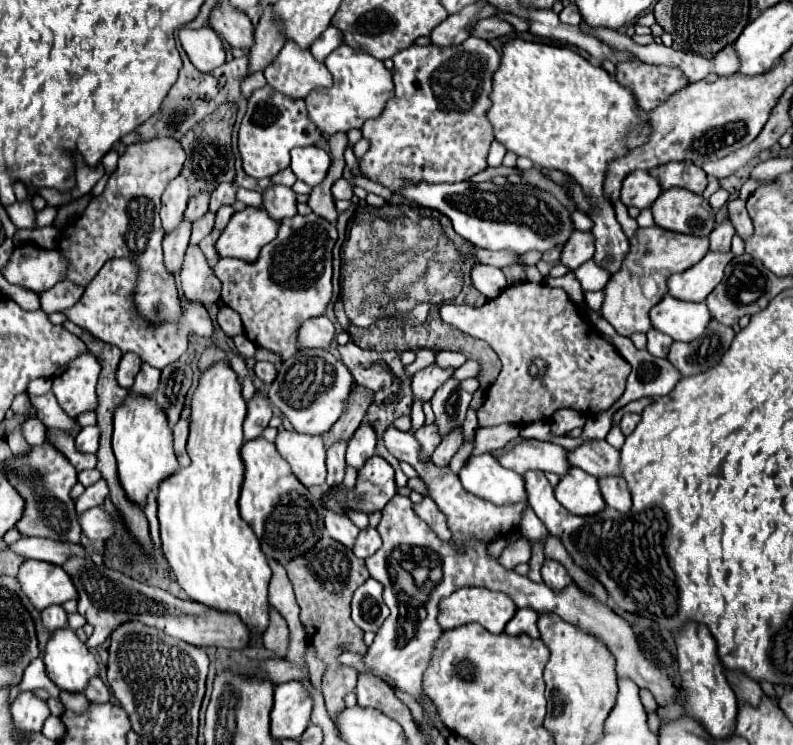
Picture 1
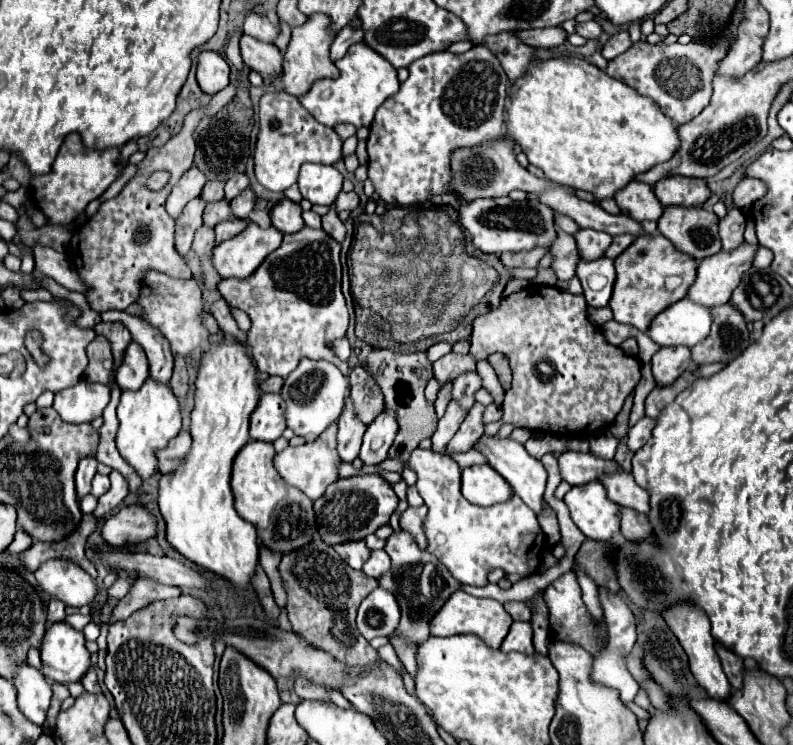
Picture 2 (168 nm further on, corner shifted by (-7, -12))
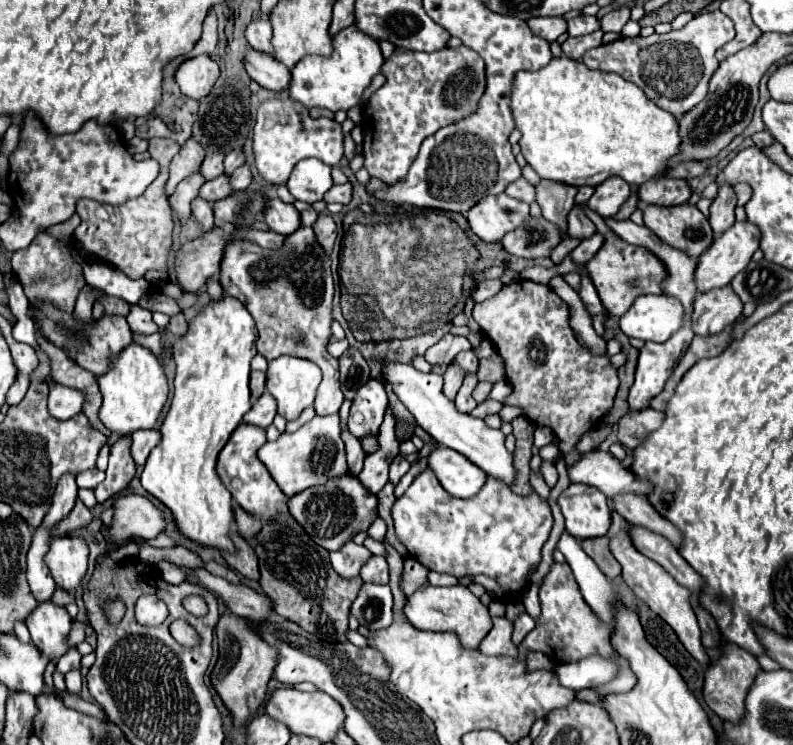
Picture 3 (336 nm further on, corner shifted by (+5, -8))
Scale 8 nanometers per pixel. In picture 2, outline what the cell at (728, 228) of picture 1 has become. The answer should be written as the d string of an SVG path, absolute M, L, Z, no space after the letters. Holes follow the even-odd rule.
M730 208L728 214L720 220L720 240L722 240L722 250L734 250L740 240L744 240L744 214L740 208Z

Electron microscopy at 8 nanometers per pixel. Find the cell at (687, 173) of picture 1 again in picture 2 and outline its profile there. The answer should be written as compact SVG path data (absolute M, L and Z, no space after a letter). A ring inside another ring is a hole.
M668 176L656 182L654 194L662 206L702 206L710 198L710 190L702 178Z

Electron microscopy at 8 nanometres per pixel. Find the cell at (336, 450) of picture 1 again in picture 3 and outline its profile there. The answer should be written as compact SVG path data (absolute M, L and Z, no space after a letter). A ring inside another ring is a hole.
M300 226L294 234L290 234L284 242L282 248L278 250L270 250L270 248L262 248L254 242L232 242L222 258L222 272L220 272L220 284L224 288L226 296L238 298L246 310L252 314L254 322L256 322L256 330L258 330L258 340L256 340L256 348L258 354L262 354L268 362L272 362L274 358L282 356L282 354L290 354L290 356L298 356L298 358L306 358L316 362L322 372L324 372L324 380L322 386L318 388L318 396L316 396L316 414L320 416L330 416L330 414L338 414L342 402L344 402L344 394L340 390L340 372L338 372L338 360L328 352L328 344L332 338L332 296L334 296L334 284L332 284L332 274L330 274L330 256L324 252L324 248L318 244L314 230Z

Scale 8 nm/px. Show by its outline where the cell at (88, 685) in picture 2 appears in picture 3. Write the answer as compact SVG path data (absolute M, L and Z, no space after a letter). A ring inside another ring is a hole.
M70 648L58 662L56 662L56 670L60 672L60 674L66 674L66 672L70 672L70 670L78 670L80 668L80 654L78 654L78 650L76 648Z

